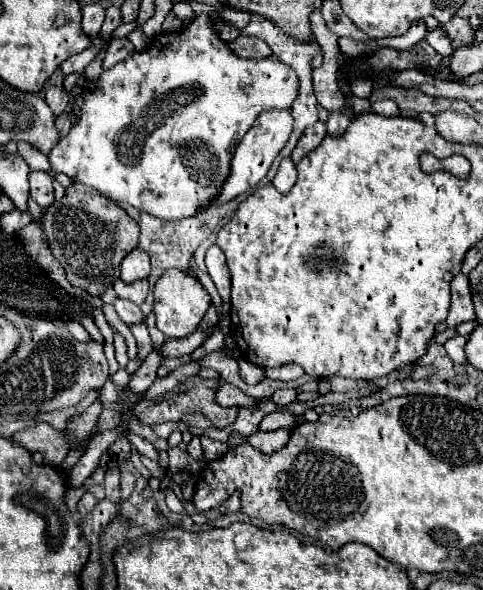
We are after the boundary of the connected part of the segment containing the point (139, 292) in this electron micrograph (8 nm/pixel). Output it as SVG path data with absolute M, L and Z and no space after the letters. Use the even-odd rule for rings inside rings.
M117 279L112 286L120 298L129 298L137 306L141 306L145 302L149 292L149 282L147 279L137 280L135 284L125 284L122 280Z

